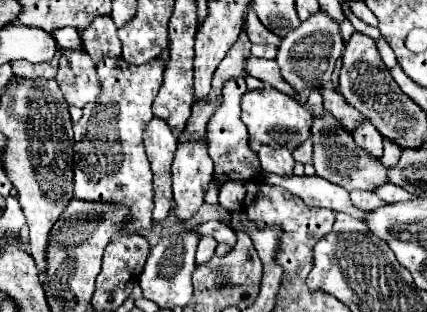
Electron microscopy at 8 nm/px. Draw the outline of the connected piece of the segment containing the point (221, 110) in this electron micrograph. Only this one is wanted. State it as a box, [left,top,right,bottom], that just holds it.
[206,78,260,188]

